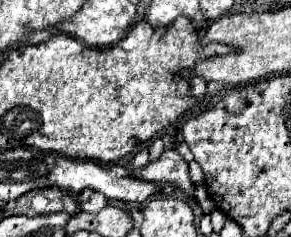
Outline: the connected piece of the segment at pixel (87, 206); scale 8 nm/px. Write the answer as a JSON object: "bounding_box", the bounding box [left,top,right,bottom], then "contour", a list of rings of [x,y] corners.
{"bounding_box":[80,192,108,214],"contour":[[[94,192],[86,202],[80,202],[82,212],[94,212],[94,214],[104,210],[106,206],[108,206],[108,198],[104,194],[100,194],[100,192]]]}

